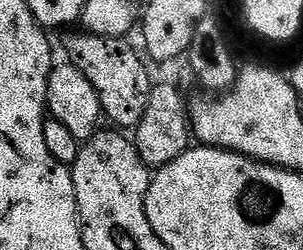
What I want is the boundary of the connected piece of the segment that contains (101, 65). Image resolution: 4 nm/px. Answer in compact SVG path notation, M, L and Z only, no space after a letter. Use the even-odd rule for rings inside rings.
M85 30L74 31L69 33L71 36L66 40L69 63L73 64L76 70L80 70L80 74L84 74L84 78L88 78L92 86L96 86L96 94L102 103L103 117L107 121L111 120L114 123L111 125L118 130L137 128L140 118L144 118L152 87L150 72L146 69L147 61L140 52L138 57L138 52L129 44L129 39L100 38Z

